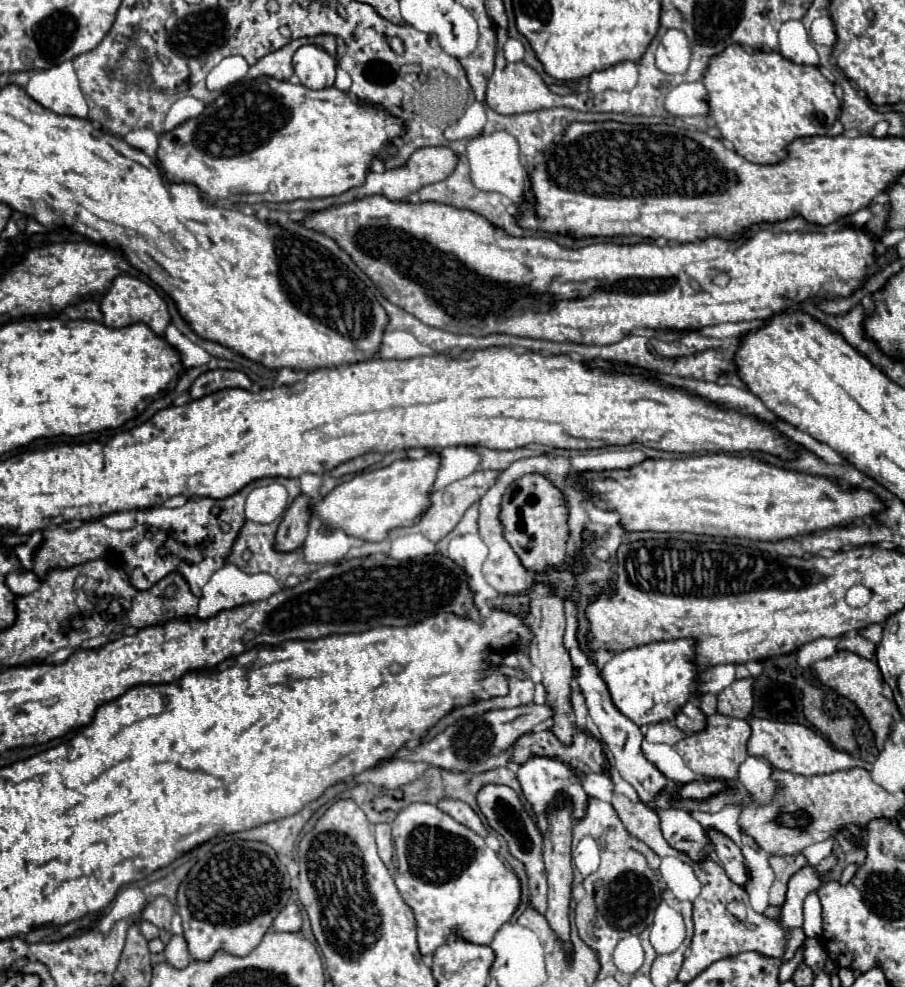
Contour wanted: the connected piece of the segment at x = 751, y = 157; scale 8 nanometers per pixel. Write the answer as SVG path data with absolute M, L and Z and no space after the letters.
M739 44L727 46L709 60L703 84L707 88L709 116L713 118L721 136L735 146L737 154L755 164L779 162L785 158L785 146L795 138L827 134L827 130L837 120L841 106L833 92L833 84L815 66L795 64L783 58L779 52L747 52Z

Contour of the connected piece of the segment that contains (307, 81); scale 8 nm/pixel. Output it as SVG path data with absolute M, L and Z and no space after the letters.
M301 46L293 56L293 68L307 88L329 88L335 82L337 62L317 46Z

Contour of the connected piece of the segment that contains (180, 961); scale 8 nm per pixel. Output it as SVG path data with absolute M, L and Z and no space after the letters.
M171 936L169 944L165 946L165 958L175 968L185 968L191 962L191 954L183 936Z

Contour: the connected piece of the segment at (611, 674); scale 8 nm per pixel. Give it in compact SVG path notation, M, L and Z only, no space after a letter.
M693 638L651 642L645 646L617 652L601 670L601 676L611 692L613 704L637 726L673 722L675 712L685 706L689 698L701 692L699 674L701 670L695 662Z

